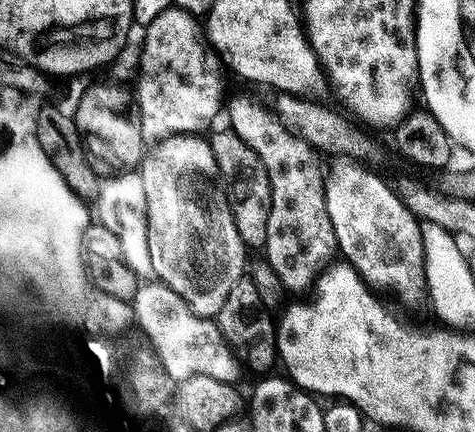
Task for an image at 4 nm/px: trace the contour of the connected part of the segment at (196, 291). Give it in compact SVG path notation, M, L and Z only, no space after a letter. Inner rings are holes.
M174 133L170 137L161 137L151 146L154 161L143 161L138 172L146 187L148 203L147 260L152 260L152 269L160 276L157 278L169 285L197 314L216 319L225 312L225 308L220 306L224 293L232 295L228 287L241 282L248 253L244 250L244 237L236 226L236 217L228 206L228 197L216 186L216 176L220 173L221 165L218 154L212 148L211 140L204 139L194 133ZM174 177L180 177L186 185L182 195L174 195Z

